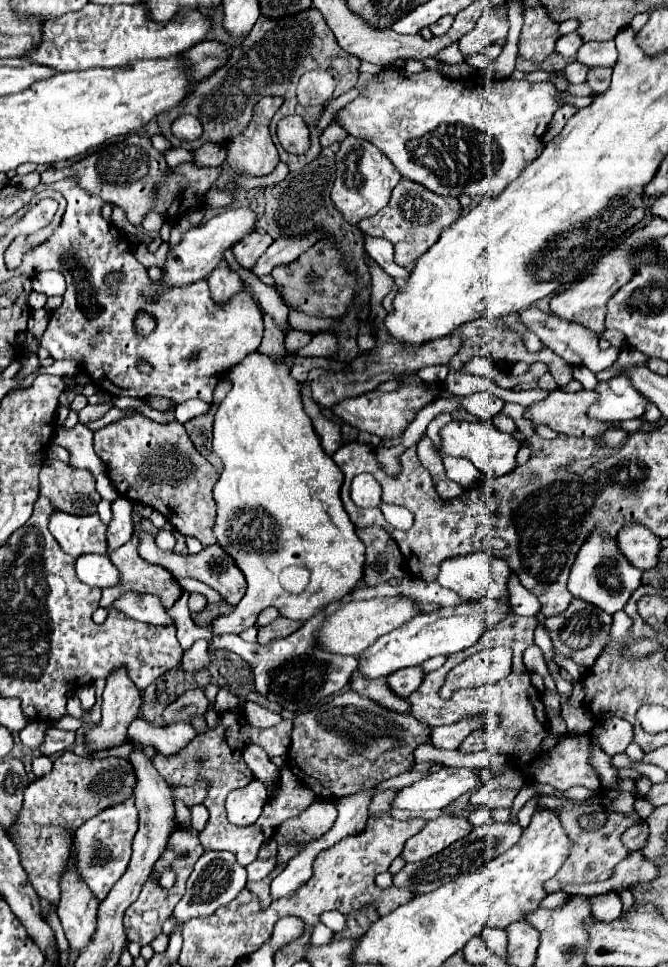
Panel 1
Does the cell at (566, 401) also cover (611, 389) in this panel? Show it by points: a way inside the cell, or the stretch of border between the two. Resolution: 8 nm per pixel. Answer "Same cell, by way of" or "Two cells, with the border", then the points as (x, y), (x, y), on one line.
Two cells, with the border (595, 390), (595, 393), (599, 394), (599, 398), (595, 404), (592, 404), (590, 406), (590, 418), (599, 421), (604, 421), (607, 423), (614, 423)

